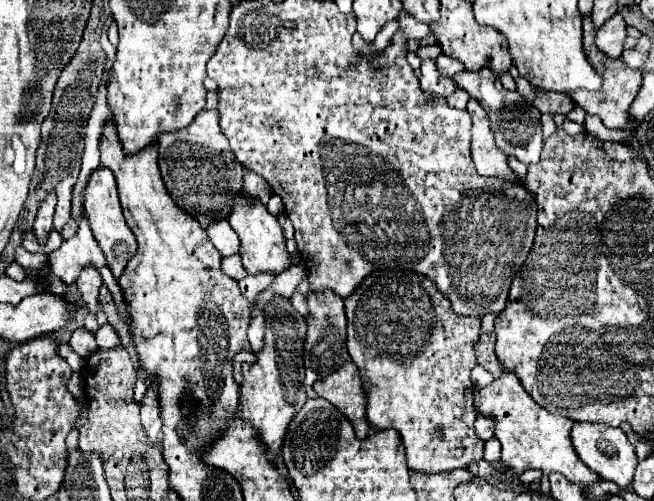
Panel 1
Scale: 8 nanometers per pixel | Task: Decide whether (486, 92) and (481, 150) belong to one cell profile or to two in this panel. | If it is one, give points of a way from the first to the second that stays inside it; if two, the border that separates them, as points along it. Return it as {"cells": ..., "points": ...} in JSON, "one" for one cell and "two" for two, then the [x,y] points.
{"cells":"two","points":[[471,98],[477,100],[486,111],[486,114],[488,114],[492,132],[495,134],[496,144],[508,157]]}

